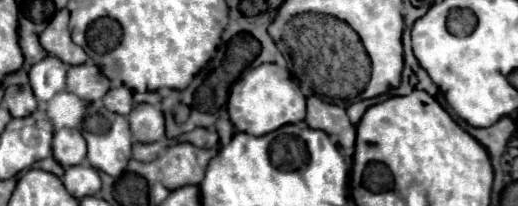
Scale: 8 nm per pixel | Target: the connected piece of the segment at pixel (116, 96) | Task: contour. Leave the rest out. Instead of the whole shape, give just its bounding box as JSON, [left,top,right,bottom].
[102,85,132,115]

